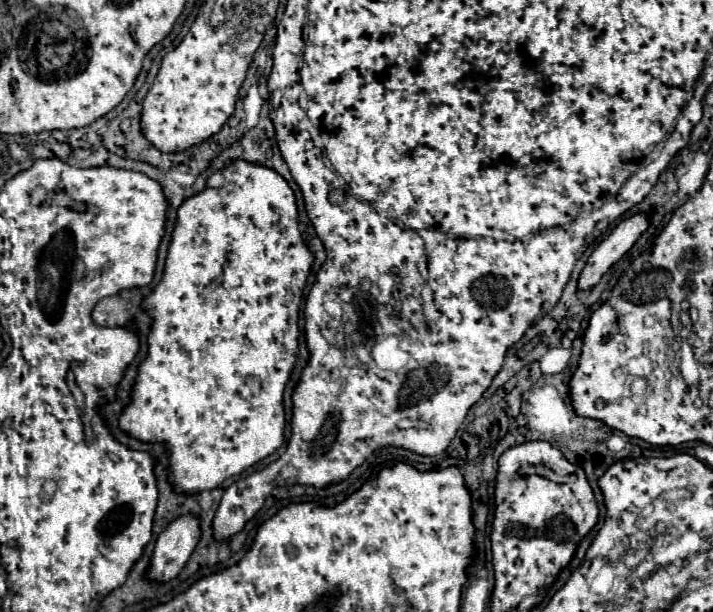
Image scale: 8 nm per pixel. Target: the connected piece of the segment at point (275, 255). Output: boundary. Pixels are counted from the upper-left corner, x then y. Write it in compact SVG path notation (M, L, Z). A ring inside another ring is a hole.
M233 161L223 171L225 183L219 189L207 187L203 193L185 199L177 211L177 225L173 231L173 241L169 245L165 275L155 291L145 299L145 309L153 317L149 333L149 355L139 365L139 377L135 381L133 401L121 415L121 429L141 441L165 441L171 451L171 479L177 491L195 493L219 487L227 477L243 473L247 467L255 465L259 459L271 455L283 443L285 413L283 413L283 389L287 385L289 373L295 365L297 337L299 337L299 311L303 303L303 290L307 275L313 263L313 255L303 243L297 225L297 205L287 181L269 167L253 165L247 161ZM215 265L221 265L221 279L217 281L217 301L215 301Z

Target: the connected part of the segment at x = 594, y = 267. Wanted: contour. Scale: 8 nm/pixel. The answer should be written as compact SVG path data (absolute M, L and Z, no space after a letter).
M635 213L629 219L623 219L593 251L585 269L579 277L579 289L587 291L599 283L599 279L609 271L613 263L617 263L635 241L649 229L649 213Z

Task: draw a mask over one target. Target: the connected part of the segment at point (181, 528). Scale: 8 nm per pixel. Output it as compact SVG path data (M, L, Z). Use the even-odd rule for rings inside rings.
M181 515L167 525L167 529L157 537L153 559L149 565L149 579L169 581L173 579L189 555L197 547L201 537L201 525L197 515Z

